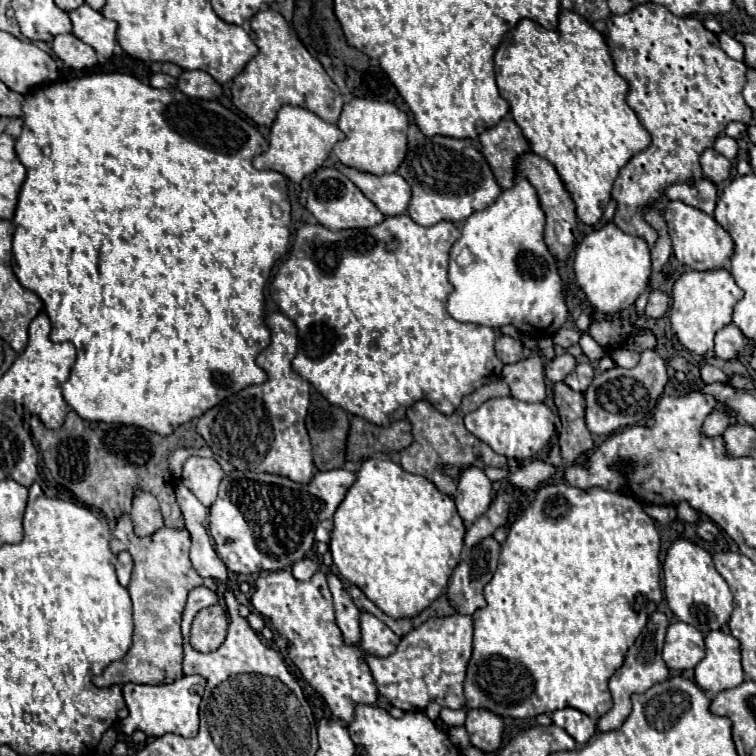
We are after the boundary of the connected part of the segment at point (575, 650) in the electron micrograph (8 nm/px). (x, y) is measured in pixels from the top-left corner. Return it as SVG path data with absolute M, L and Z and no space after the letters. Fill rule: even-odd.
M550 484L542 486L532 500L532 504L512 522L506 542L500 550L498 568L492 576L492 580L484 586L484 598L486 606L482 610L476 610L472 614L474 620L474 652L468 662L466 680L464 680L464 696L466 704L460 710L442 708L439 718L448 726L464 726L466 714L470 708L484 708L490 710L502 718L534 718L538 714L552 714L554 710L560 710L564 706L572 706L584 714L588 714L592 720L598 720L612 708L612 696L608 690L610 676L622 666L626 650L634 644L642 628L648 620L648 600L660 600L660 536L652 522L652 518L642 510L638 502L634 502L628 496L622 496L618 492L606 492L602 488L588 488L580 490L568 484Z

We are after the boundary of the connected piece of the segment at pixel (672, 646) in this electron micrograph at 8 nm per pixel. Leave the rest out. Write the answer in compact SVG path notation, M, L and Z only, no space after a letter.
M670 624L662 648L662 658L670 670L692 670L704 658L704 636L690 624Z

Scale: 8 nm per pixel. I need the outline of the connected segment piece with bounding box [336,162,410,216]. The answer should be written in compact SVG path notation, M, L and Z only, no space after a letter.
M336 162L336 168L344 172L358 188L368 196L384 216L396 216L404 214L410 202L410 186L400 174L384 174L384 176L372 176L368 172L360 172L356 168L342 166Z

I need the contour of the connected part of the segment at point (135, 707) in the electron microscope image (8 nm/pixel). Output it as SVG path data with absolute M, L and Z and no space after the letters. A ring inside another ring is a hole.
M182 676L180 680L172 684L162 686L148 686L148 684L124 684L122 694L128 706L128 718L120 720L118 728L126 734L132 734L134 730L142 730L148 736L164 736L168 732L178 736L196 736L198 732L198 706L200 706L200 694L204 692L206 680L202 676Z

